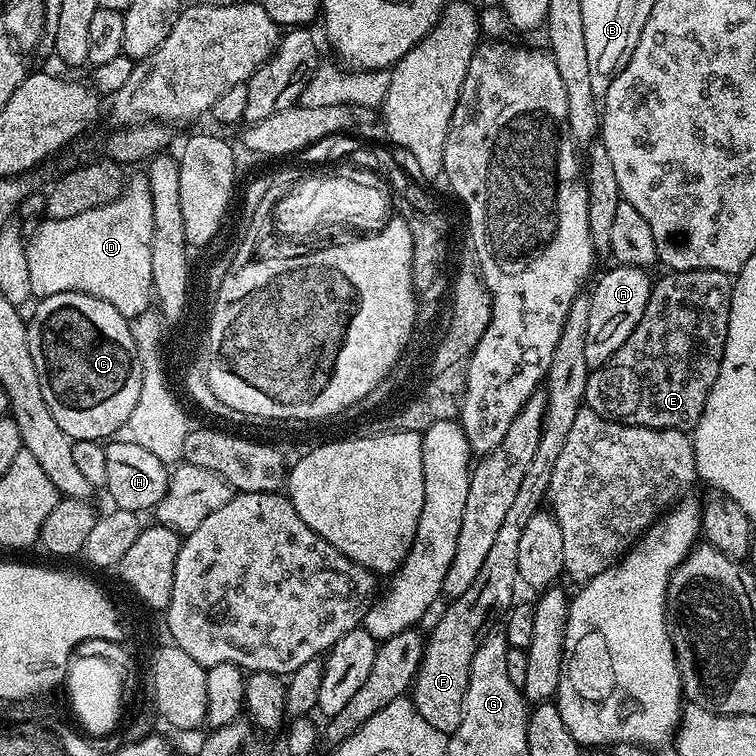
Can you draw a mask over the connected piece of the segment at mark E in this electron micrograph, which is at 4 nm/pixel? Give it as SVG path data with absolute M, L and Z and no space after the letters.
M709 268L669 271L664 275L668 276L653 283L650 302L646 302L646 310L638 326L634 326L634 334L618 346L616 353L602 367L589 371L584 402L594 414L619 424L692 430L700 420L706 398L722 366L733 277L727 272Z

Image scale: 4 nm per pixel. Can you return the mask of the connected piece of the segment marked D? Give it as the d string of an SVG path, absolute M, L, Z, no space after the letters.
M140 174L127 181L124 191L108 204L88 209L62 221L45 219L40 229L26 240L26 267L30 274L33 297L43 298L63 292L85 292L99 300L110 302L114 310L126 317L142 314L154 300L150 274L150 242L154 234L154 205L147 175Z

